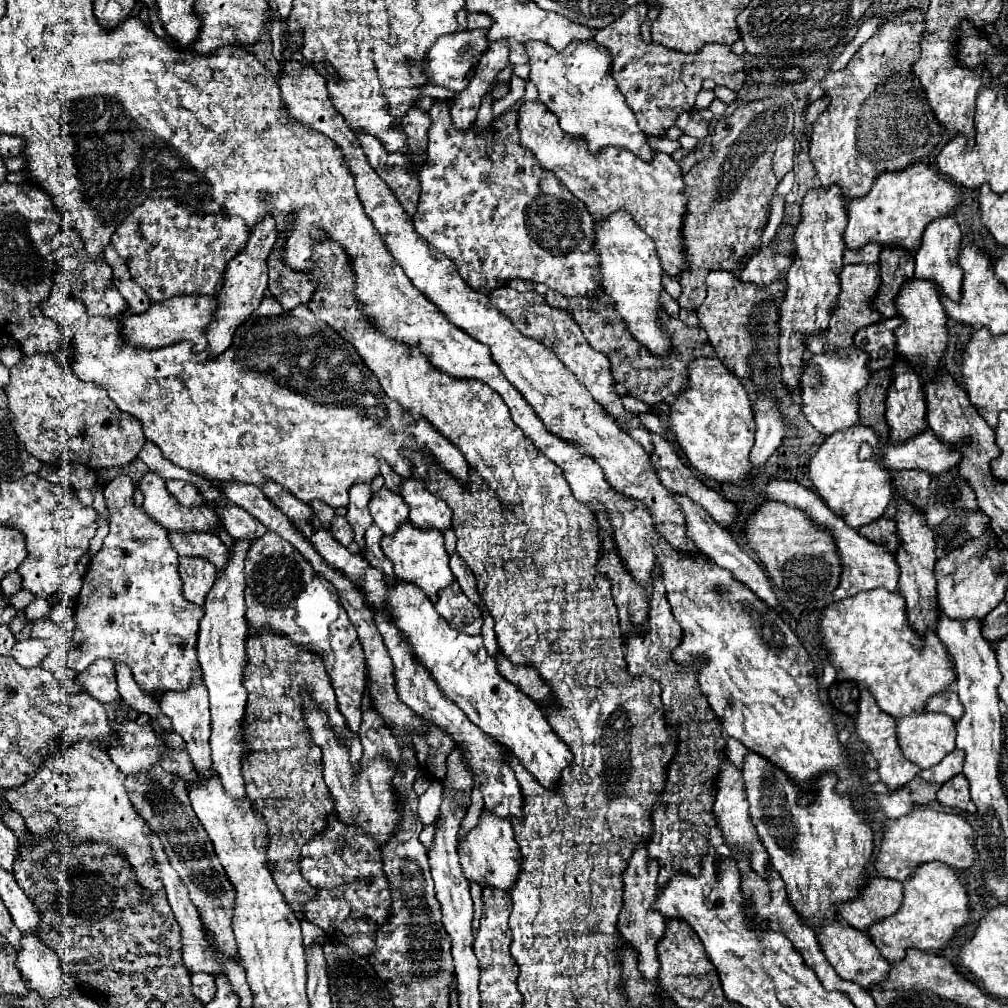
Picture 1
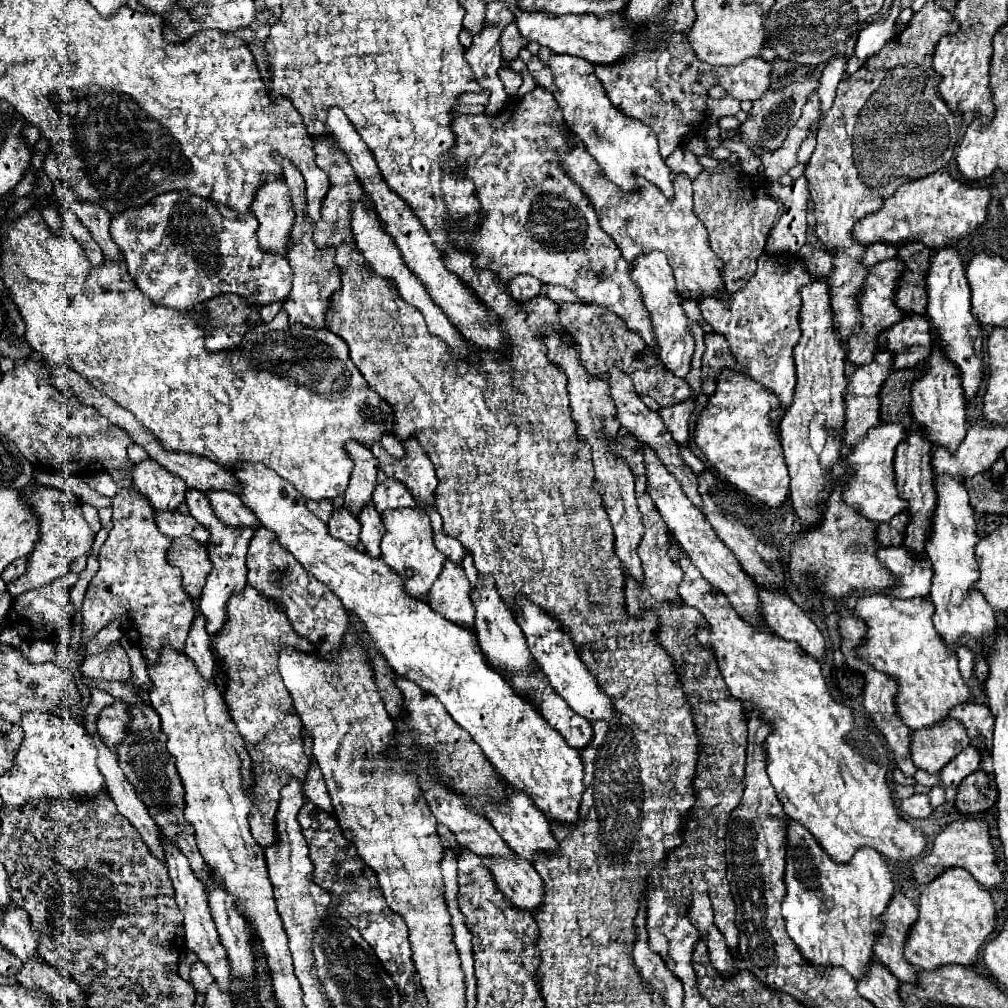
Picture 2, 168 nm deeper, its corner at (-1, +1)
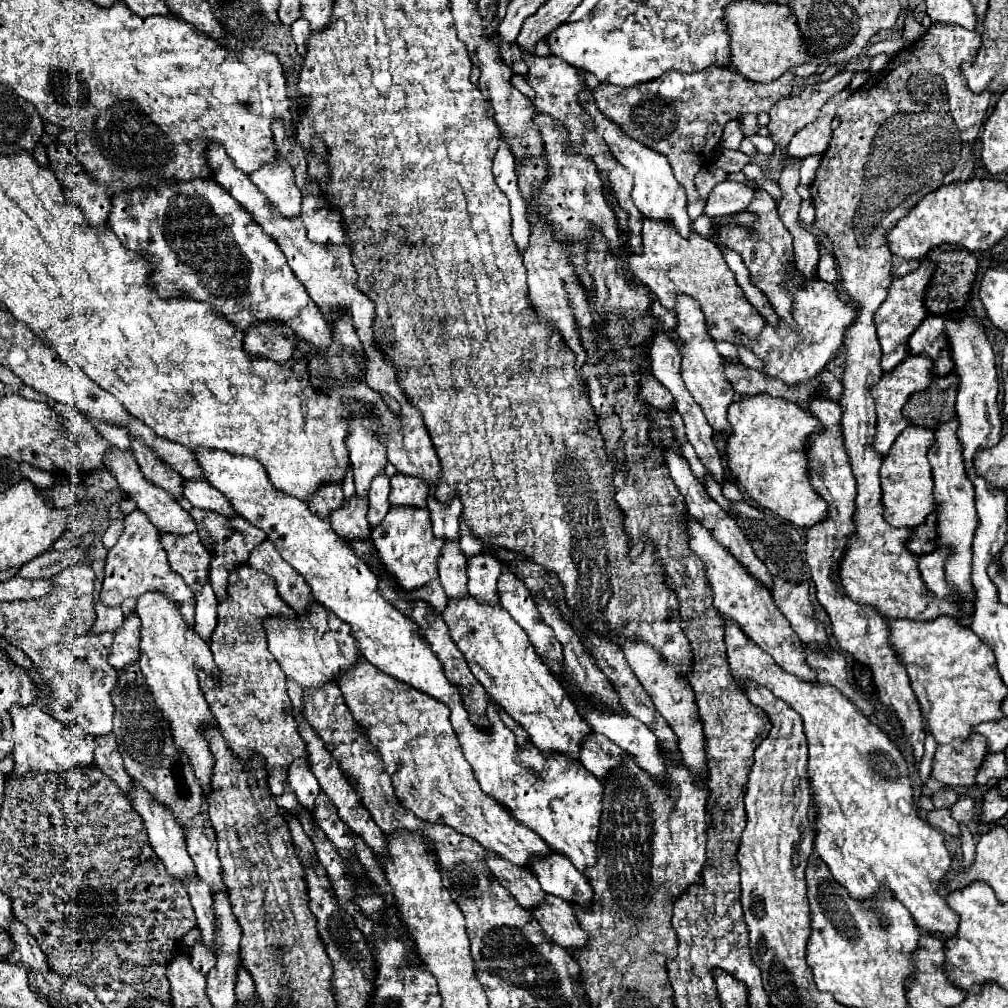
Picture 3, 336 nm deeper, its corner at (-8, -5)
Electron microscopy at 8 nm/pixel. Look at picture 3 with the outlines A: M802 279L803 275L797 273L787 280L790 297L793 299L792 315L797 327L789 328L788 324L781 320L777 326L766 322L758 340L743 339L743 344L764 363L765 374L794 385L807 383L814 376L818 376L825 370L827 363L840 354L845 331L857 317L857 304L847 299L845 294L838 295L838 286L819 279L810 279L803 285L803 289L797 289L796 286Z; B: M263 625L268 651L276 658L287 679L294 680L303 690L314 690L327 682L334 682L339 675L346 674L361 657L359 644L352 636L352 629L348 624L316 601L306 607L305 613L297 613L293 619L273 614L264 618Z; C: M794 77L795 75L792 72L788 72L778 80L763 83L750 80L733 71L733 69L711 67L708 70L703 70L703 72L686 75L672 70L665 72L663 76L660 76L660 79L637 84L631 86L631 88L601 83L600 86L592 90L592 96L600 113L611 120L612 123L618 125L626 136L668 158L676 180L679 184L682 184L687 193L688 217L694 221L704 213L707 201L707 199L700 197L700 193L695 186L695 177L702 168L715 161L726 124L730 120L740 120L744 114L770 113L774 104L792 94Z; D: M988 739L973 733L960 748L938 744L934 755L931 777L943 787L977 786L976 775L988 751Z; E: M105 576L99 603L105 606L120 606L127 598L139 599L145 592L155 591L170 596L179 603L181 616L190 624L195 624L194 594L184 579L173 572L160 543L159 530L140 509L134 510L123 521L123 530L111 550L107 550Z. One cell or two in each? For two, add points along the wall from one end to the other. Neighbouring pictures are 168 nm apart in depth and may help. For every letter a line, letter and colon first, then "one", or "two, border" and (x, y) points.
A: one
B: one
C: one
D: one
E: one

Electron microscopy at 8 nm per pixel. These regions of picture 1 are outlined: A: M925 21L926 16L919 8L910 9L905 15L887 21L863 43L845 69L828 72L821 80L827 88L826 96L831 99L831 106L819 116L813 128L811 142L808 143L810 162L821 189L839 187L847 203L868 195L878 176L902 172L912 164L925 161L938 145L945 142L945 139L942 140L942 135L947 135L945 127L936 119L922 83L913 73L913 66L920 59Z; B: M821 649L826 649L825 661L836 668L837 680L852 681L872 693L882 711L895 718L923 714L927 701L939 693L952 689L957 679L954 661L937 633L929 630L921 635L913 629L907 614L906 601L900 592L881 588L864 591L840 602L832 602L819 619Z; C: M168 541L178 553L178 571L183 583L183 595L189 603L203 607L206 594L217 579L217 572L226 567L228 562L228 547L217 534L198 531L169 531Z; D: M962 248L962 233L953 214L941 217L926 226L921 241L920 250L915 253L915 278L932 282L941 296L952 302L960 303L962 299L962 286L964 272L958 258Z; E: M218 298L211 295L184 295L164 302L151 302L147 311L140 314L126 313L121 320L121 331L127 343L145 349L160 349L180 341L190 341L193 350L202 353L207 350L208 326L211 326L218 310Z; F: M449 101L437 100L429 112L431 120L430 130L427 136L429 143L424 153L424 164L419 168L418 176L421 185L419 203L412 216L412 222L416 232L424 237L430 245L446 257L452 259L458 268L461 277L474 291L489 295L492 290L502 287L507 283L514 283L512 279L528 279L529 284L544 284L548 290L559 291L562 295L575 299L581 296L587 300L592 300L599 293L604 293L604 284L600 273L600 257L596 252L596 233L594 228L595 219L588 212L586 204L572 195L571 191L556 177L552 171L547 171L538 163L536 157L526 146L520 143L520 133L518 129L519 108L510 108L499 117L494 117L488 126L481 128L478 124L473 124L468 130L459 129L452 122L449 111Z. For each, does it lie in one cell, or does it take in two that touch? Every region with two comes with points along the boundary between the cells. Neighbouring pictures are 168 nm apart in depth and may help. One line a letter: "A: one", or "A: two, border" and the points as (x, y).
A: one
B: one
C: two, border (179, 556), (205, 557), (218, 570)
D: one
E: one
F: one

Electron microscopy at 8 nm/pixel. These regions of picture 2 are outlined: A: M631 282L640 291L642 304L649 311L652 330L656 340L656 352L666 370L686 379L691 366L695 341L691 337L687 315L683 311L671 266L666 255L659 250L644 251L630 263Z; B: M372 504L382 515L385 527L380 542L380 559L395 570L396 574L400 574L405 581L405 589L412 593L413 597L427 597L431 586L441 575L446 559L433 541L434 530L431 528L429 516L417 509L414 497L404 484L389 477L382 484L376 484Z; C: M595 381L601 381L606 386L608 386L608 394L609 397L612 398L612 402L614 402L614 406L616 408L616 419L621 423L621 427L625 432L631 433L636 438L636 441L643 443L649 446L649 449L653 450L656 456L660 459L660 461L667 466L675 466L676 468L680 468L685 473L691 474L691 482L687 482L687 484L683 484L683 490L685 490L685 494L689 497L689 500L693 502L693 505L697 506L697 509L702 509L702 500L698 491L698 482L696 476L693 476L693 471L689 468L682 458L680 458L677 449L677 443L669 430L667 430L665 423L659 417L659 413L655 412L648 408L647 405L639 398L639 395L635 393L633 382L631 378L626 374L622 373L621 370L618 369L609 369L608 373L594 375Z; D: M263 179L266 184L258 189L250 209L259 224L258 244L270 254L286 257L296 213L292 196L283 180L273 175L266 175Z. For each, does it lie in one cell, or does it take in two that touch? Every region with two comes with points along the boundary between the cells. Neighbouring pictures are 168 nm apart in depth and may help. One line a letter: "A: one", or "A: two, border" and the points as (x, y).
A: one
B: two, border (415, 507), (404, 506), (402, 508), (385, 510), (381, 514)
C: one
D: one

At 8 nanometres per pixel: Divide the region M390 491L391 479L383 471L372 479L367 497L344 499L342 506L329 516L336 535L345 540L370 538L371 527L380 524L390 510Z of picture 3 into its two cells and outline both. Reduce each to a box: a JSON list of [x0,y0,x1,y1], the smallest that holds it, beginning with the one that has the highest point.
[[367,472,391,527],[329,495,370,540]]

